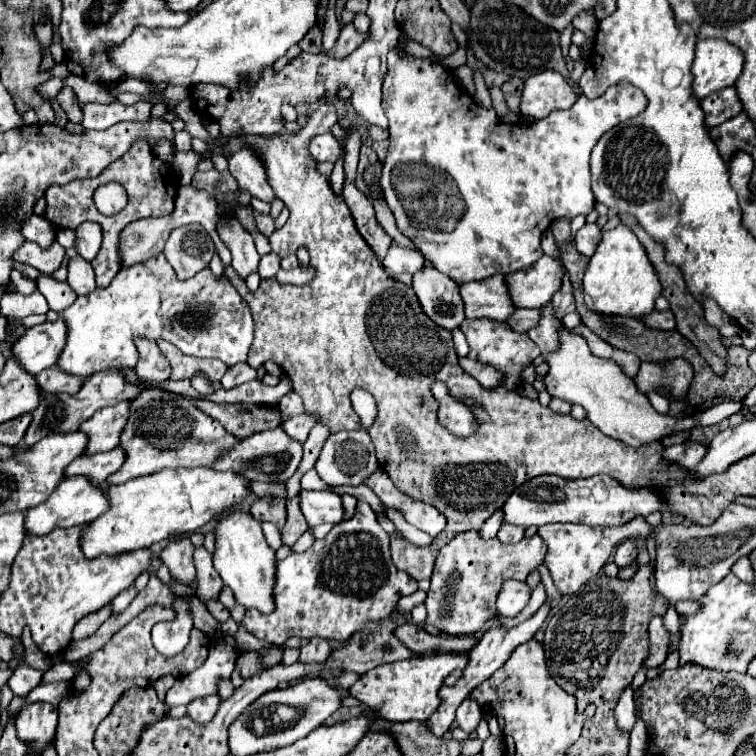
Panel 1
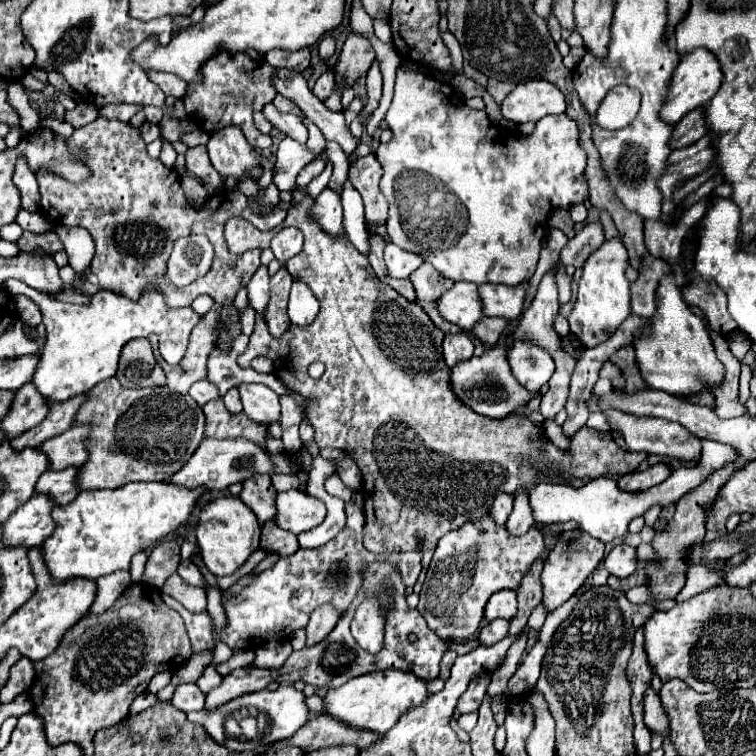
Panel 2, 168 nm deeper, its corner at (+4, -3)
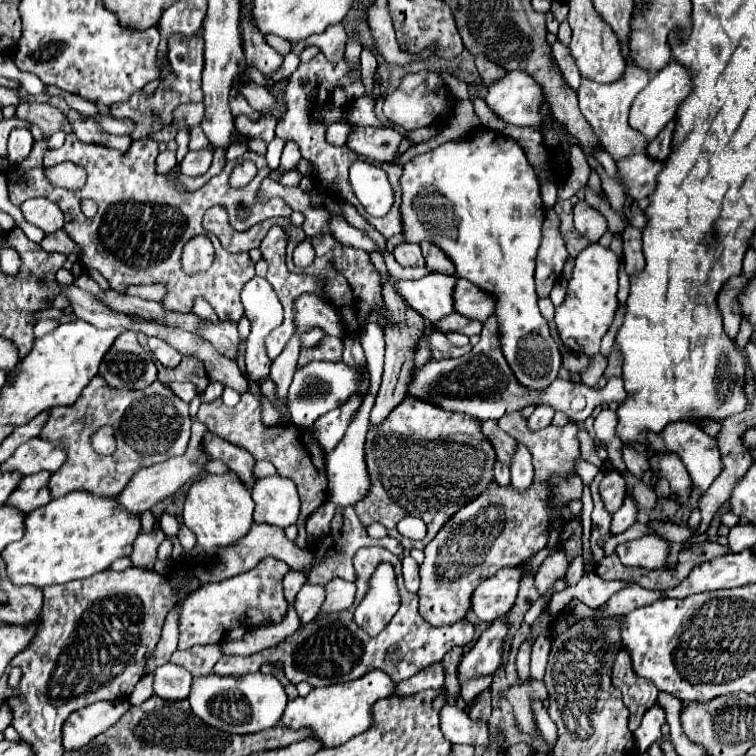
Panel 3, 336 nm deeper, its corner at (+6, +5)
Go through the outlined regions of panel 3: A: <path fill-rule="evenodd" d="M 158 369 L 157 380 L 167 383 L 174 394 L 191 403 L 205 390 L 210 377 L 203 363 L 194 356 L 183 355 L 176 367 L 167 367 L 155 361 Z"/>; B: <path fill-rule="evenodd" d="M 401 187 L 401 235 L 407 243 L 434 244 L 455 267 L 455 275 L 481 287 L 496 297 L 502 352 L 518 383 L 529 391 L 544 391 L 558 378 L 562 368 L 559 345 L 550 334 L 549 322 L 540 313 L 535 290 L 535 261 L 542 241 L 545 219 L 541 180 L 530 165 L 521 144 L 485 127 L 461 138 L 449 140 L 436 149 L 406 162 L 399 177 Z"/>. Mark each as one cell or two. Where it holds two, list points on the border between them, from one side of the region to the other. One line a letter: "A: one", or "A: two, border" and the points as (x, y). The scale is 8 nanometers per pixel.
A: two, border (167, 383), (184, 380), (190, 381), (196, 387), (199, 394)
B: one

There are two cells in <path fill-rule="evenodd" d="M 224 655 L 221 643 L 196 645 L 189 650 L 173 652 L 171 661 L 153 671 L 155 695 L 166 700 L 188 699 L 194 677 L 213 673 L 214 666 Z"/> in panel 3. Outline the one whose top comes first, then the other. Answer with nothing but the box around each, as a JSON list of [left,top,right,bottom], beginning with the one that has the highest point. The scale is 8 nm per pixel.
[[171,643,224,677],[152,661,194,700]]

